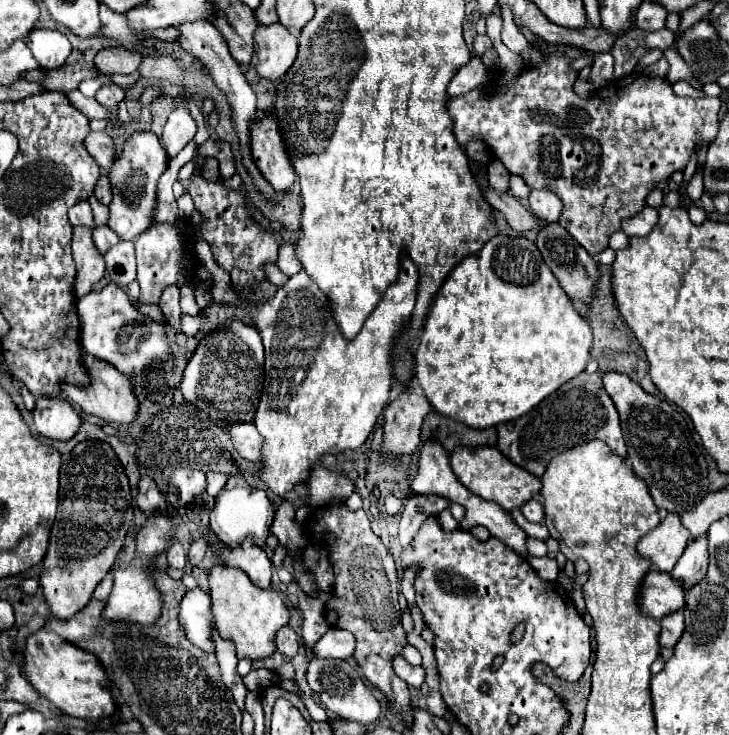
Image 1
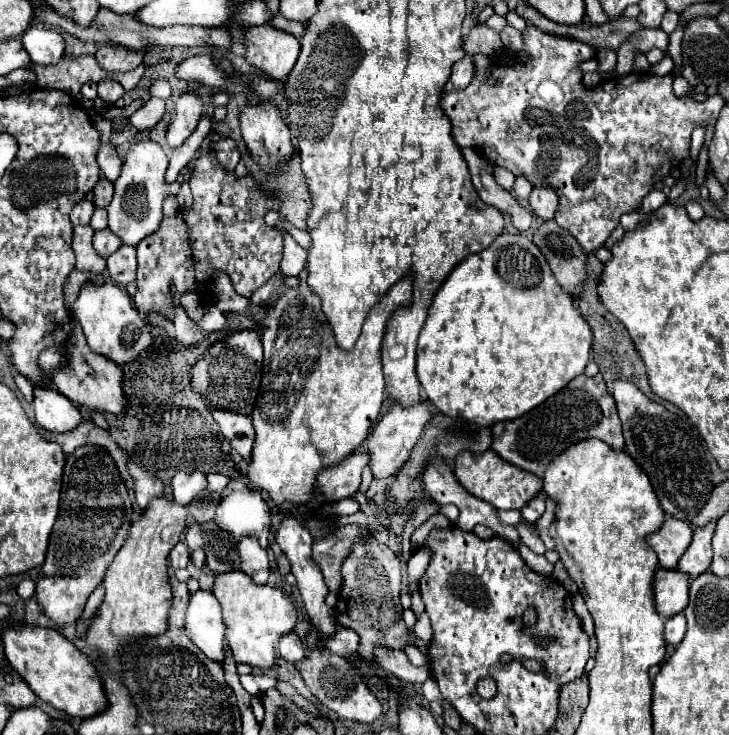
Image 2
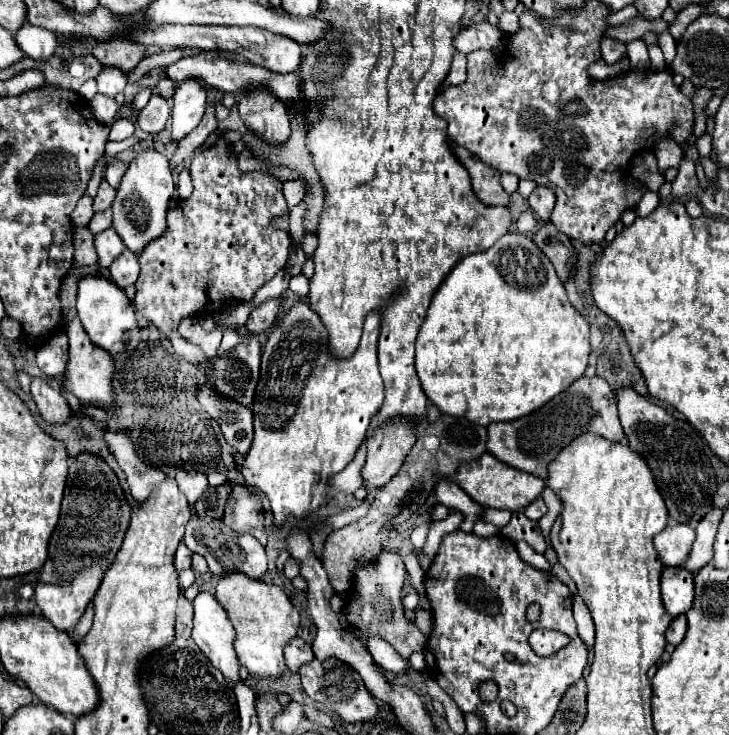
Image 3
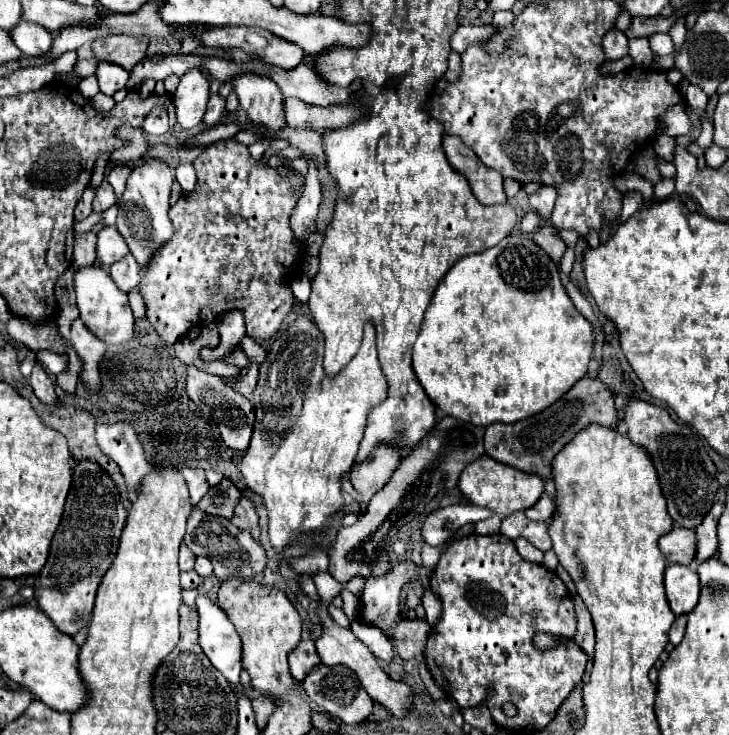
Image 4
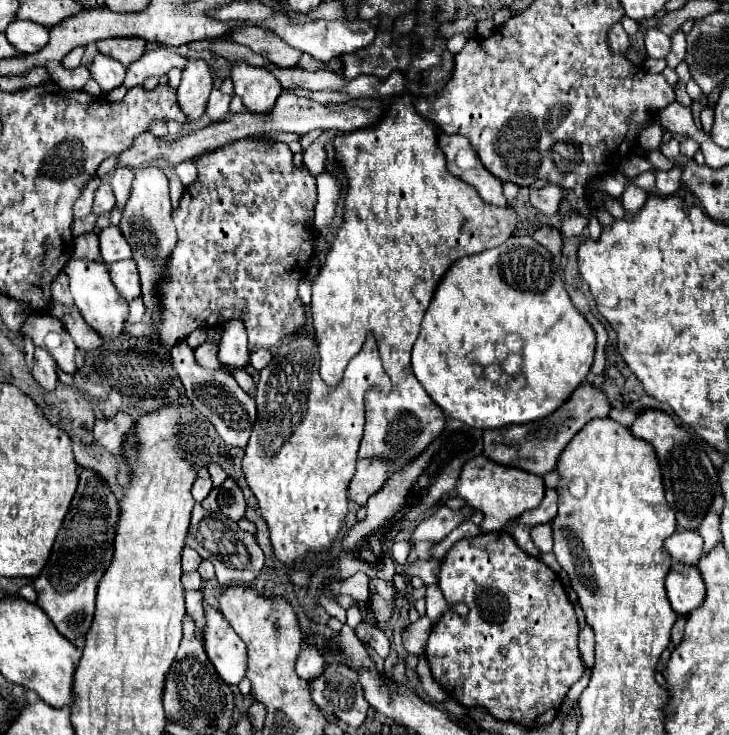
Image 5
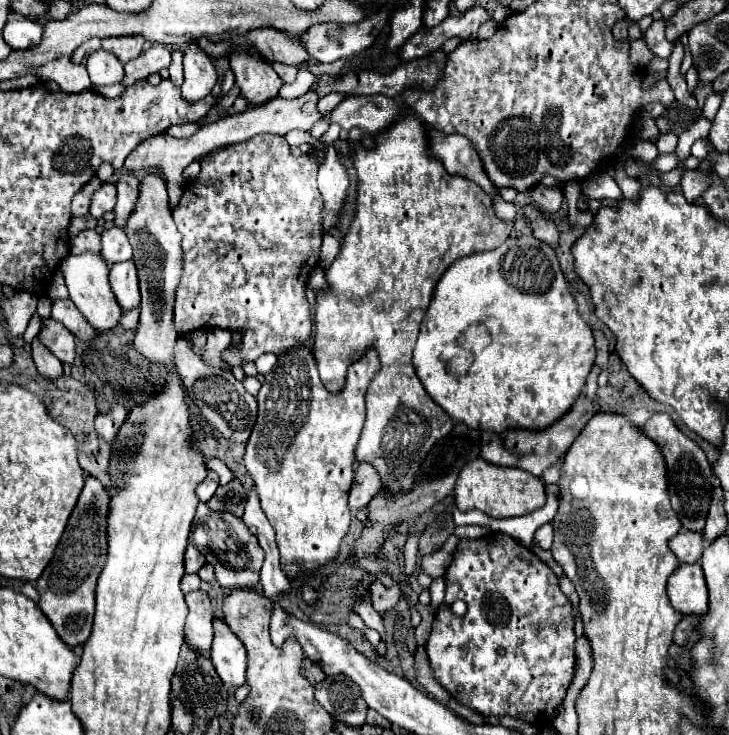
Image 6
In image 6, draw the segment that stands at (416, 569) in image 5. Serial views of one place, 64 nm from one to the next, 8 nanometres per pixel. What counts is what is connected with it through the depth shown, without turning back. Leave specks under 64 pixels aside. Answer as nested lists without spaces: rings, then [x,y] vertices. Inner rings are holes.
[[[452,534],[452,536],[448,536],[448,540],[444,542],[444,546],[442,546],[440,550],[424,556],[424,560],[422,560],[424,572],[430,574],[432,578],[438,578],[442,572],[446,572],[448,564],[452,562],[452,556],[454,556],[454,550],[456,550],[456,546],[458,546],[458,540],[460,540],[460,538]]]

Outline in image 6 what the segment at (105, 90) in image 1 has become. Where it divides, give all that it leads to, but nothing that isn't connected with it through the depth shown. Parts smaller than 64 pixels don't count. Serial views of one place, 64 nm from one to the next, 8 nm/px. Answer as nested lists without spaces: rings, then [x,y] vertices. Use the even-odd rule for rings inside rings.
[[[96,50],[88,56],[86,62],[90,80],[94,86],[106,86],[106,84],[114,84],[114,82],[122,82],[124,76],[124,66],[120,60],[116,60],[116,56],[112,56],[110,52],[104,50]]]

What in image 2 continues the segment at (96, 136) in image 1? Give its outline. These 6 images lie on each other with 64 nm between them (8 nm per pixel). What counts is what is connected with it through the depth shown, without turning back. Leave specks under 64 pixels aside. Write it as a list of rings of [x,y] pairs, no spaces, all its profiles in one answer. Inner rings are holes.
[[[106,144],[100,146],[98,164],[100,164],[100,170],[102,170],[102,174],[104,174],[106,180],[114,182],[120,176],[122,160],[120,160],[120,156],[118,156],[118,152],[116,152],[114,146],[106,146]]]

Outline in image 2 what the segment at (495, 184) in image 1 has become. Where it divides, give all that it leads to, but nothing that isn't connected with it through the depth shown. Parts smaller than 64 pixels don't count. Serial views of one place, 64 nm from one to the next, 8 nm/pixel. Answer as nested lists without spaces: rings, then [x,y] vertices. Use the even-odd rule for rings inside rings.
[[[494,166],[494,178],[496,178],[496,182],[498,182],[502,188],[506,188],[506,190],[510,190],[510,192],[512,192],[516,176],[514,176],[510,170],[500,168],[500,166]]]

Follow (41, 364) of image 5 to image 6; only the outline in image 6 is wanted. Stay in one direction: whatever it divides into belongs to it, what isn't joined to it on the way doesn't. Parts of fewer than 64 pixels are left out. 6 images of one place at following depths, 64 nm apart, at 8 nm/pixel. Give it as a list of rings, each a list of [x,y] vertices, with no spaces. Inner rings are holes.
[[[38,336],[32,342],[32,356],[42,376],[52,378],[52,380],[56,380],[56,376],[62,376],[62,362],[38,340]]]

